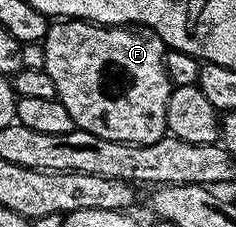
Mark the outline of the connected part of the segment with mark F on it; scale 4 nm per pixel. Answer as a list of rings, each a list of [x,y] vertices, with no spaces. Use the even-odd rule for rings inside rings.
[[[58,19],[51,24],[46,33],[44,42],[46,46],[45,71],[52,77],[55,83],[55,91],[60,103],[68,107],[68,115],[72,115],[77,128],[88,131],[92,135],[100,135],[100,139],[112,139],[120,143],[132,143],[133,145],[147,145],[156,143],[162,137],[167,136],[166,112],[168,111],[168,99],[170,98],[170,76],[166,70],[166,54],[168,46],[162,42],[160,35],[149,27],[127,27],[124,25],[97,25],[95,21],[80,21],[77,19]]]

